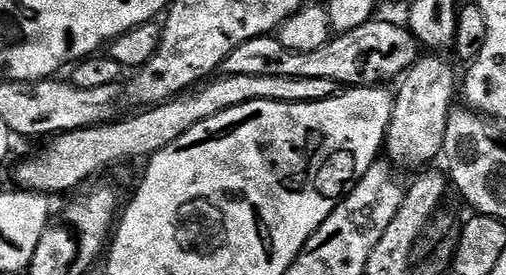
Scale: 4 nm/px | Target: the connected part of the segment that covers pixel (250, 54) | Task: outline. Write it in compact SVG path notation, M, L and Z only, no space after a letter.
M381 17L360 25L351 31L335 34L320 49L312 49L312 53L296 53L292 49L284 49L284 45L276 37L261 35L252 41L244 41L222 62L221 70L228 75L244 77L296 77L297 79L319 79L332 81L343 88L376 87L389 84L389 79L401 80L411 65L420 58L420 44L405 26L397 27L394 23L385 23Z

